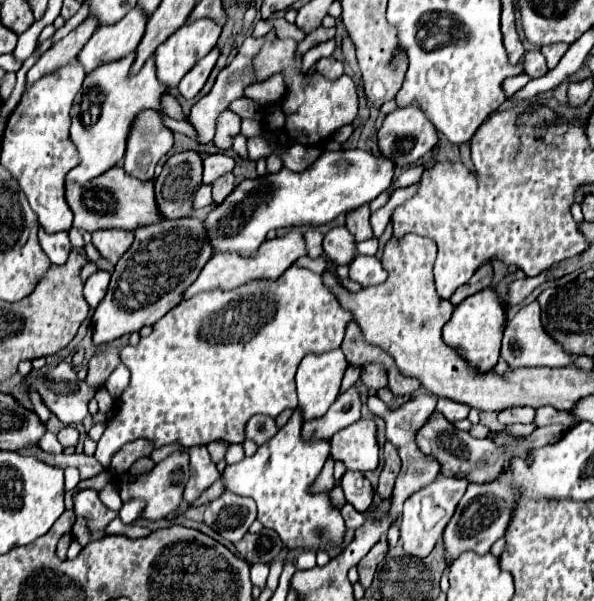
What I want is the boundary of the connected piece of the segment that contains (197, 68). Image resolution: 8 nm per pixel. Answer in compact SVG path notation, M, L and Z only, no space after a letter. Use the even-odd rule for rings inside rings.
M214 47L214 49L212 49L204 59L200 59L200 61L194 65L194 69L186 75L186 77L192 79L192 95L188 93L188 89L190 89L190 85L186 85L188 81L186 81L186 79L182 81L182 87L184 87L184 95L186 95L186 97L192 97L192 99L194 99L194 97L200 93L200 89L204 87L204 83L206 83L210 71L212 71L212 67L216 65L218 53L220 53L220 51Z

